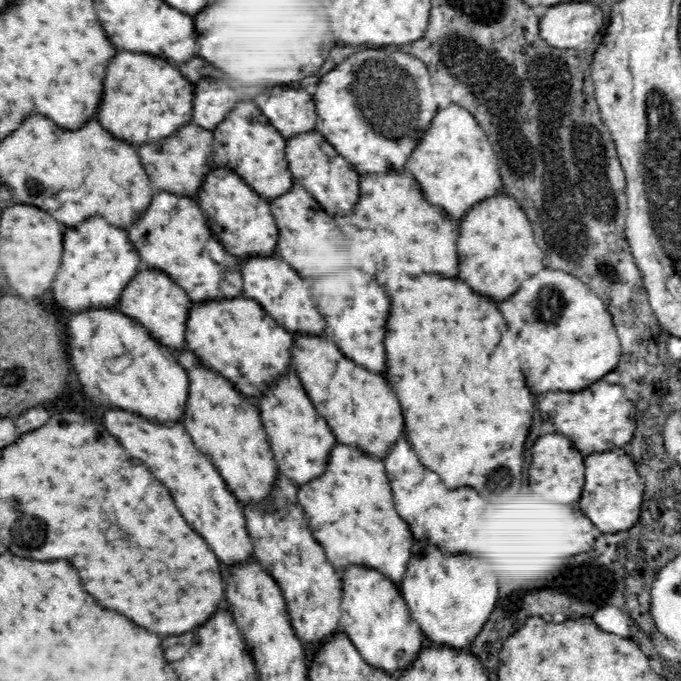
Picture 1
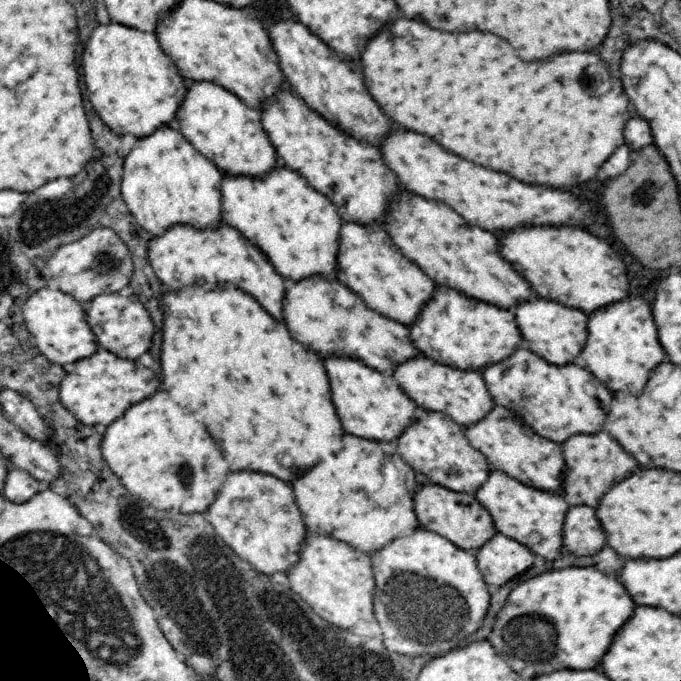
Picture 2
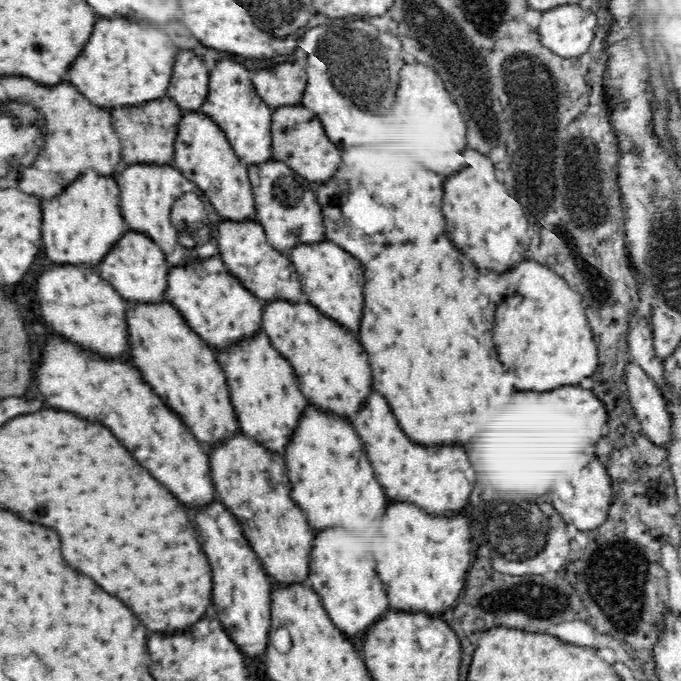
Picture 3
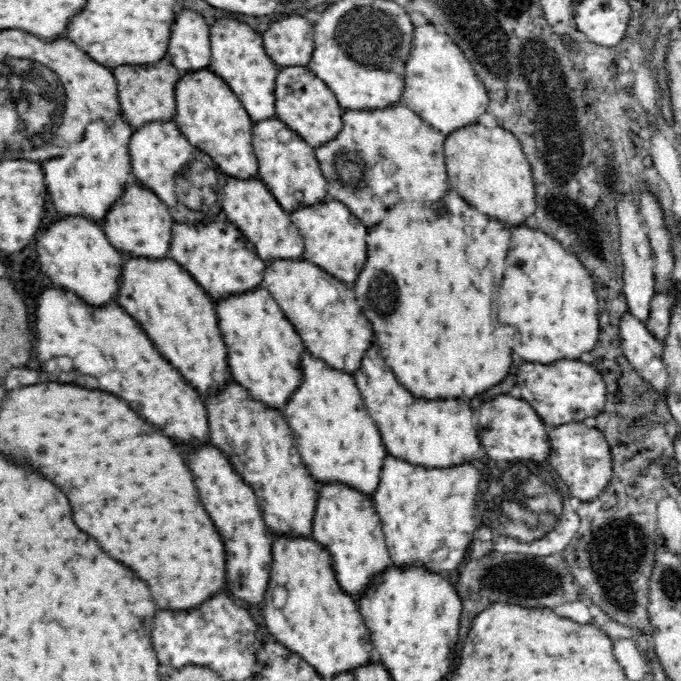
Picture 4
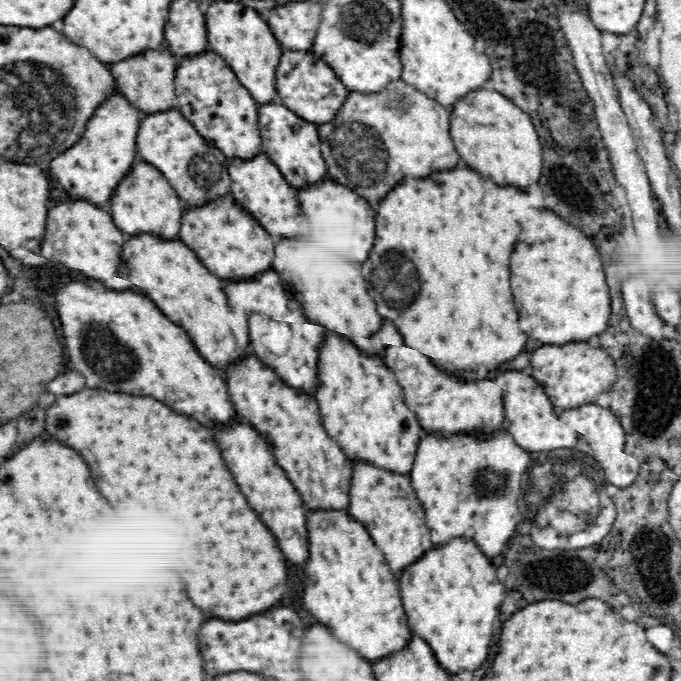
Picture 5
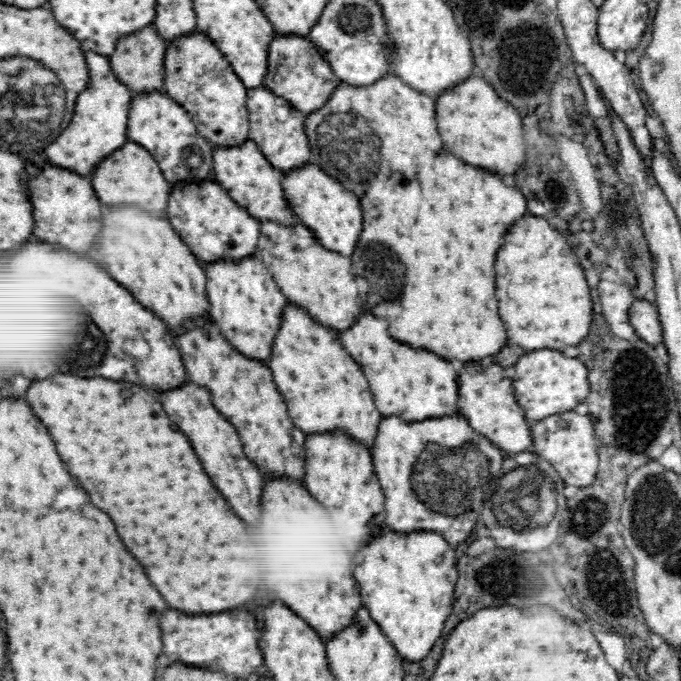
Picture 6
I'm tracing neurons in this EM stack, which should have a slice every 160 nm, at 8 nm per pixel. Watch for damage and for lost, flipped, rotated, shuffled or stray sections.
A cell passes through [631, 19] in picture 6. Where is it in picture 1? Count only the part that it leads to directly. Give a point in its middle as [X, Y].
[569, 24]

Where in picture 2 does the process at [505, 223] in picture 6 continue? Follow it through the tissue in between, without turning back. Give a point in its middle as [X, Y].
[266, 399]

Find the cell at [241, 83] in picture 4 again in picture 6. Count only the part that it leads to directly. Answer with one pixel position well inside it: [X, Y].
[241, 30]

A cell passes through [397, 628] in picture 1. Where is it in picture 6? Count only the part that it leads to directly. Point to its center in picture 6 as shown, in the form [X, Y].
[340, 474]

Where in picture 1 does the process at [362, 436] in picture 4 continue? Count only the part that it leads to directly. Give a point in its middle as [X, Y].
[350, 511]

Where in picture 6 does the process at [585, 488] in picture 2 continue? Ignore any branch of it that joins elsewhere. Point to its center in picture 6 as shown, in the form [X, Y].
[139, 61]

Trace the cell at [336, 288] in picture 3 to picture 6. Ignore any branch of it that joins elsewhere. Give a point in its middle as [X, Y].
[336, 217]

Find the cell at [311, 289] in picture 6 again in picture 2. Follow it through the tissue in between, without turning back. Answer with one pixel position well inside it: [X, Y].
[319, 311]

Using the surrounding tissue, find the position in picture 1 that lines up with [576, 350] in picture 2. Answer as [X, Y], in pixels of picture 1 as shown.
[139, 261]

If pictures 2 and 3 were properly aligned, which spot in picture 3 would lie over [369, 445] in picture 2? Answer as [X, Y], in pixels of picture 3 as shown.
[353, 259]

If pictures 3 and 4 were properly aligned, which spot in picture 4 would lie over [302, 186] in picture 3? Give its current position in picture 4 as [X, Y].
[309, 161]

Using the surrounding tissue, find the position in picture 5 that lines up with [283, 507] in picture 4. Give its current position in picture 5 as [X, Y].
[323, 510]

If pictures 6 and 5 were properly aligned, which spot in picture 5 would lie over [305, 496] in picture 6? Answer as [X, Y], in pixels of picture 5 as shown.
[345, 498]

